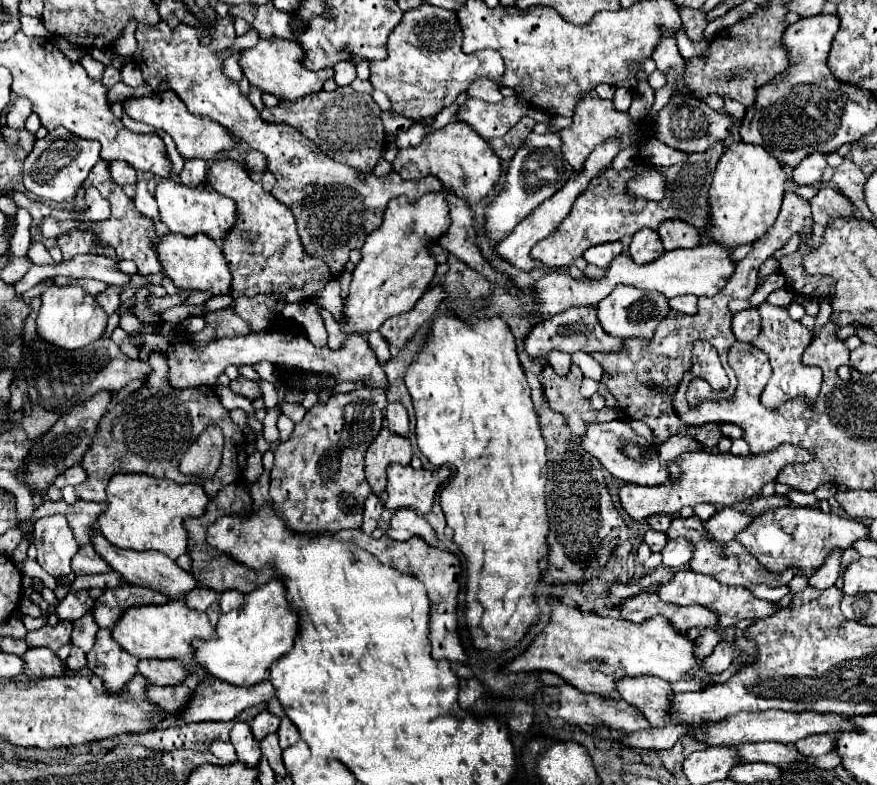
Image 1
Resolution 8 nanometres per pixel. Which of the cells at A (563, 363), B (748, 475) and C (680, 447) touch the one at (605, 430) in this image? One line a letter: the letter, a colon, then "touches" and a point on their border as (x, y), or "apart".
A: apart
B: touches (646, 485)
C: touches (663, 462)

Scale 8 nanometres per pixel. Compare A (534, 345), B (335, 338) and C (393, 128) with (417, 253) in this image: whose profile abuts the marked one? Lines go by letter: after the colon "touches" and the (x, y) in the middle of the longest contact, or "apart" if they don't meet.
A: apart
B: touches (341, 329)
C: apart

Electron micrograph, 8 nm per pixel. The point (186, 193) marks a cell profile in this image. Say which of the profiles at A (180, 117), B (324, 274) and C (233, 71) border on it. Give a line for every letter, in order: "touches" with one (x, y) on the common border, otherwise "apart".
A: apart
B: touches (227, 197)
C: apart

